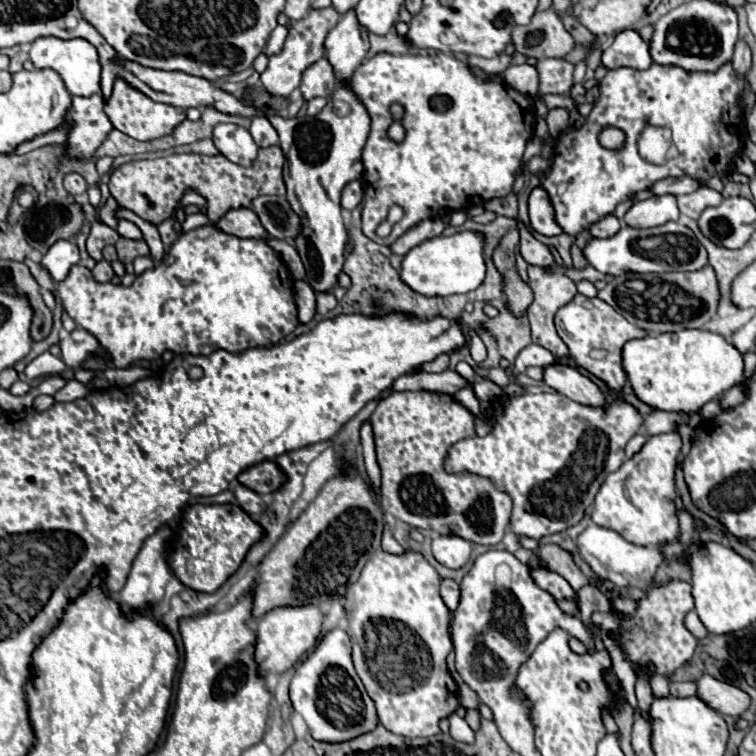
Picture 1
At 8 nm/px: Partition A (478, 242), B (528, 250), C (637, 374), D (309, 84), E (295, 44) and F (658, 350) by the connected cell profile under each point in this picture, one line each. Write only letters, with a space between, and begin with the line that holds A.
A
B
C F
D
E

